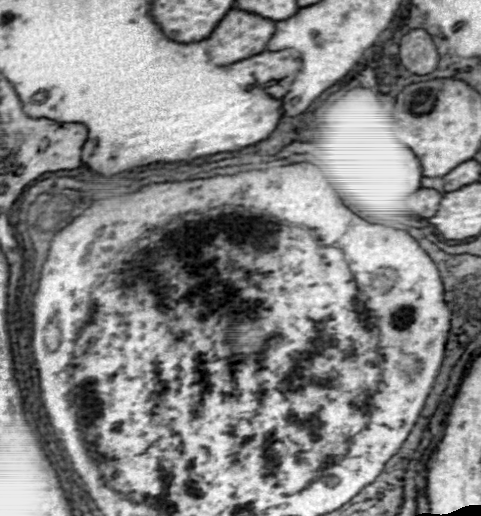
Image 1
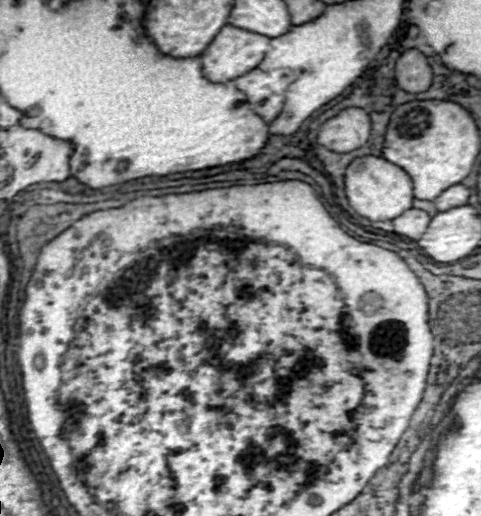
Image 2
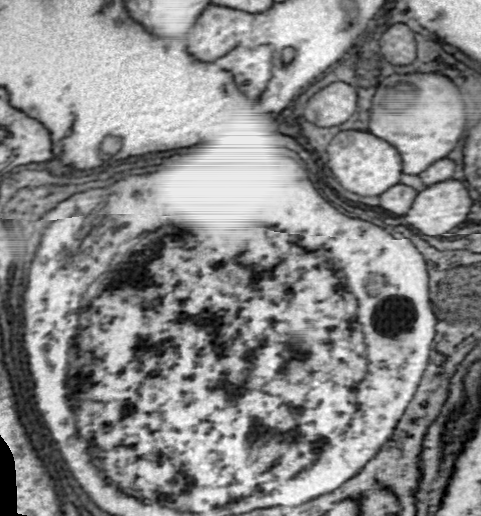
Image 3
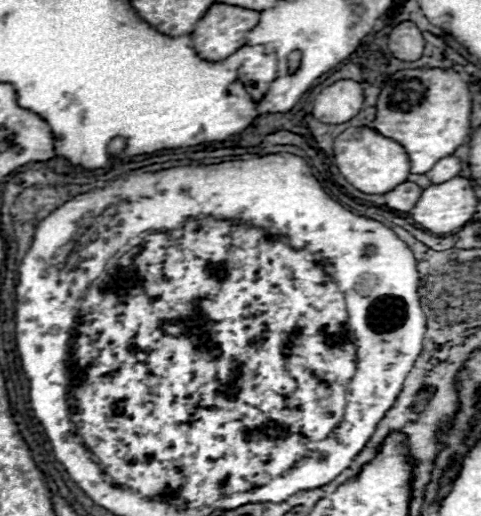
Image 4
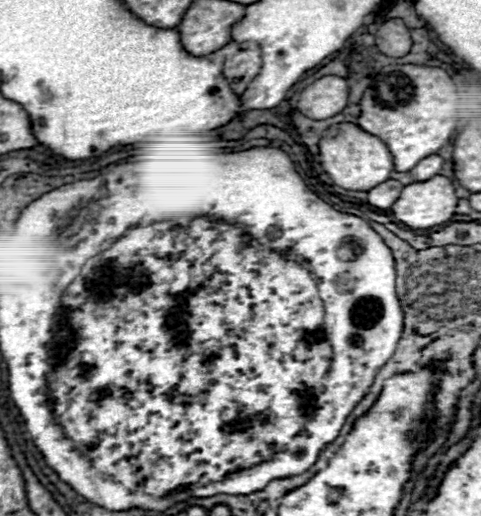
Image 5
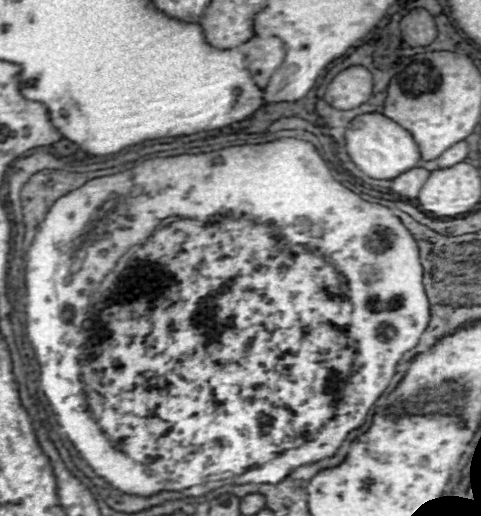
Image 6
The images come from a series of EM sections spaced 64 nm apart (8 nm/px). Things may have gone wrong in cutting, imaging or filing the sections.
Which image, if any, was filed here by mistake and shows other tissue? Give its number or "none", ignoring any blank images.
none

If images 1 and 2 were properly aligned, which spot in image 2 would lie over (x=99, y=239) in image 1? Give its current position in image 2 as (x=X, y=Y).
(x=88, y=253)

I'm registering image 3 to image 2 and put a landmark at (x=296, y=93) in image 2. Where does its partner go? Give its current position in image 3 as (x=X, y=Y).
(x=282, y=72)

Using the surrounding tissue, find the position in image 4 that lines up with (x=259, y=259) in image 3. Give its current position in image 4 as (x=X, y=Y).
(x=252, y=259)

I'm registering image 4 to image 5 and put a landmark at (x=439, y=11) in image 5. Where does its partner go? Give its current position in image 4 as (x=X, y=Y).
(x=451, y=10)

